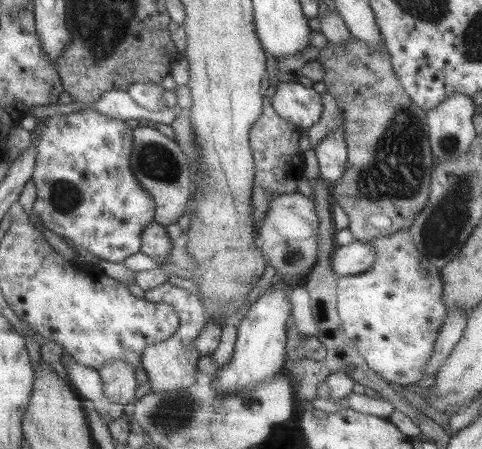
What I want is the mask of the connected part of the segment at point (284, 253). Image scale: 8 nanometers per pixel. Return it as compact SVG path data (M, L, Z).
M285 192L273 198L260 226L259 240L264 258L281 276L306 275L317 263L318 227L316 203L300 192Z

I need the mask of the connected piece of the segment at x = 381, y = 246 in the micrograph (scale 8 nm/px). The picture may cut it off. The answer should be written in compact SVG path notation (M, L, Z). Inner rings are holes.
M410 229L400 230L400 232L394 232L394 234L378 236L372 240L367 240L365 242L368 246L373 248L375 252L375 259L373 260L370 269L359 272L358 274L352 276L339 277L337 284L337 309L339 312L339 317L341 318L341 323L343 324L344 332L349 336L350 340L358 347L360 354L365 358L368 366L377 372L382 378L386 378L389 381L400 384L404 387L414 384L421 378L425 376L425 368L430 356L432 356L432 351L434 350L434 343L437 339L439 330L444 324L444 320L447 317L447 308L445 308L443 303L443 282L441 279L441 269L439 269L435 264L430 261L425 262L423 254L416 248L416 243L410 235Z

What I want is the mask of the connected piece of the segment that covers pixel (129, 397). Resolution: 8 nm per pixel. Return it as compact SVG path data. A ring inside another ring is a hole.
M113 360L98 370L103 382L103 395L112 404L131 408L136 399L136 368L127 362Z

